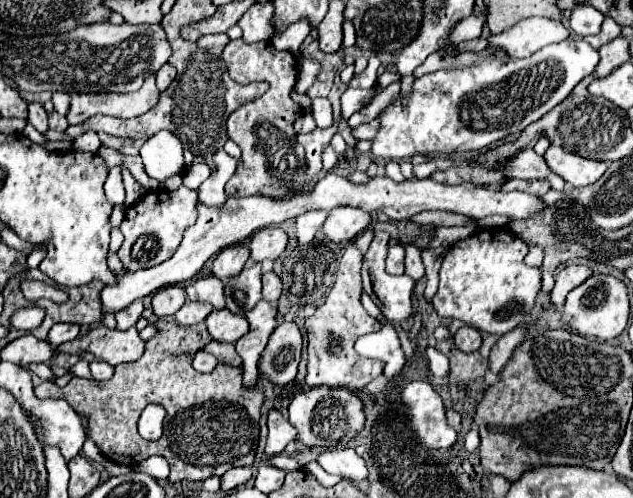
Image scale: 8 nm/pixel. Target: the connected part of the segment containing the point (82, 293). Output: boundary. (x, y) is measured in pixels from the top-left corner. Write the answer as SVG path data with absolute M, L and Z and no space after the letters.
M94 280L82 288L62 288L68 294L68 300L64 304L56 302L44 302L40 306L46 308L46 318L44 322L30 330L38 340L46 340L48 330L56 322L72 322L72 324L94 324L102 320L102 282Z

